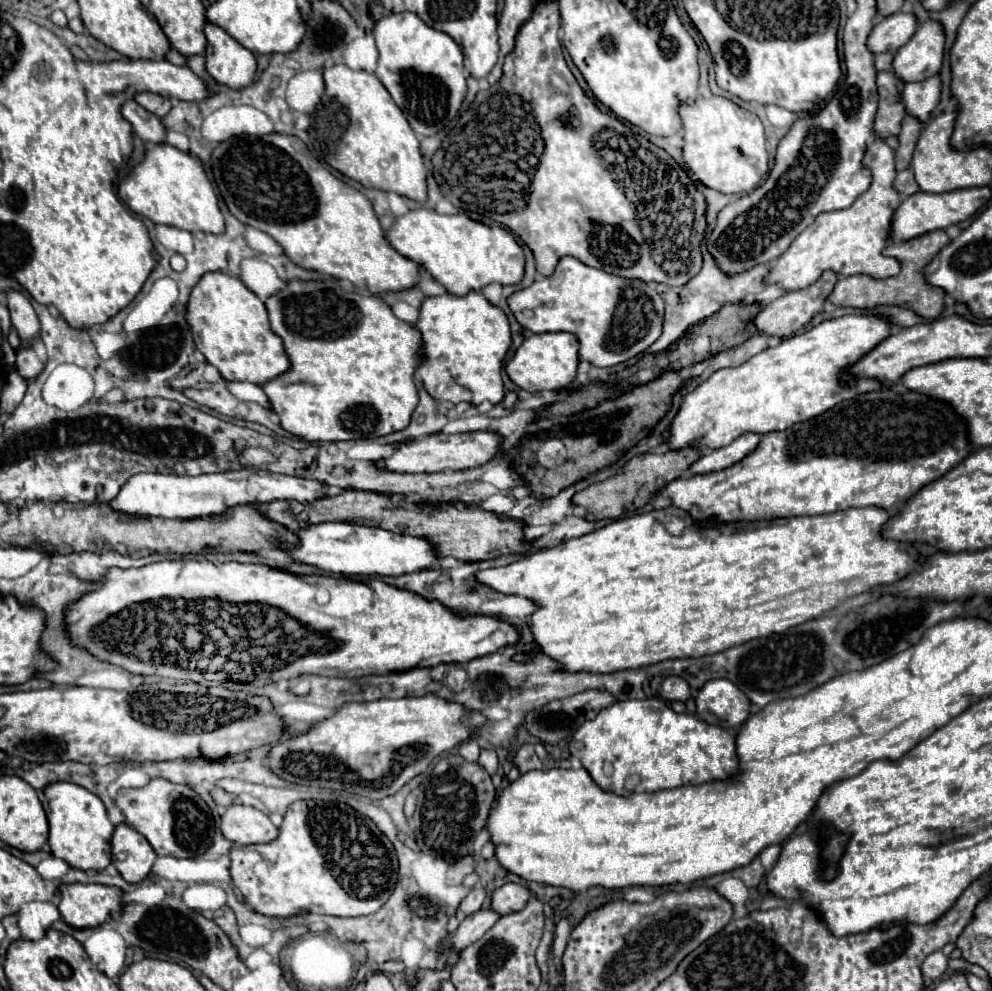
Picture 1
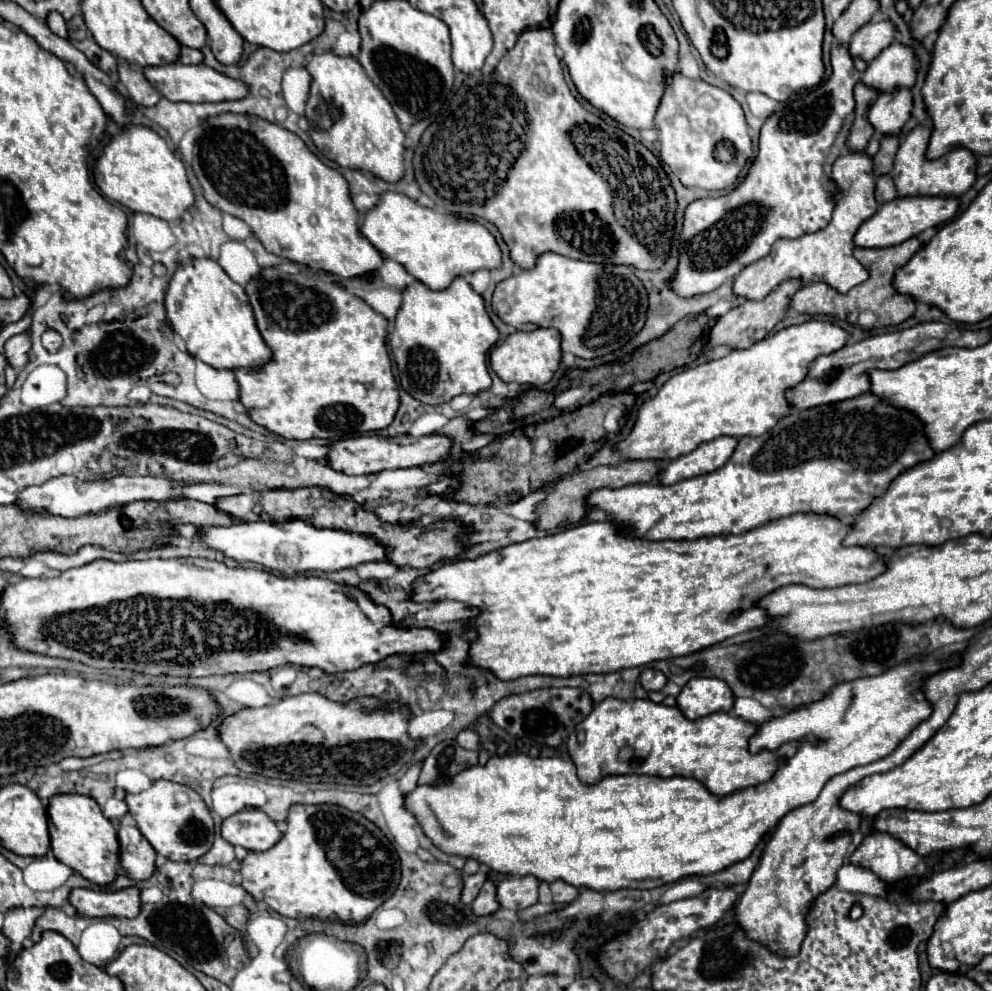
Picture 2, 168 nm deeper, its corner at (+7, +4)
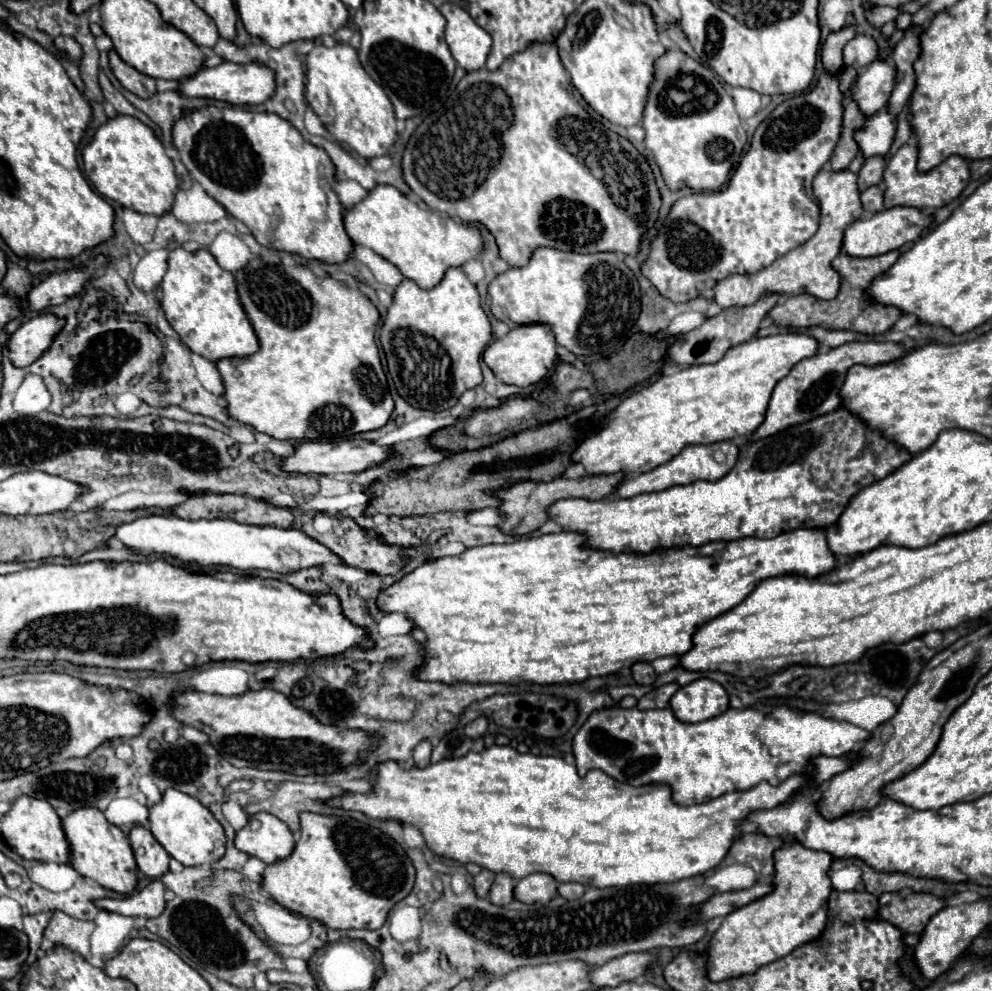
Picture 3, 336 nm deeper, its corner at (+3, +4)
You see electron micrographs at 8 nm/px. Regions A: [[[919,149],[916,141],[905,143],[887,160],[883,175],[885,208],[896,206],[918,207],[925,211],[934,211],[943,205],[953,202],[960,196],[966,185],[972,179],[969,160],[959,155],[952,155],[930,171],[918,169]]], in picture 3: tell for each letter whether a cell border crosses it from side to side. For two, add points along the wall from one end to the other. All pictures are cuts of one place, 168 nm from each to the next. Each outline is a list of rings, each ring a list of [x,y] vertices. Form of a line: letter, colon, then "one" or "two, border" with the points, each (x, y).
A: one

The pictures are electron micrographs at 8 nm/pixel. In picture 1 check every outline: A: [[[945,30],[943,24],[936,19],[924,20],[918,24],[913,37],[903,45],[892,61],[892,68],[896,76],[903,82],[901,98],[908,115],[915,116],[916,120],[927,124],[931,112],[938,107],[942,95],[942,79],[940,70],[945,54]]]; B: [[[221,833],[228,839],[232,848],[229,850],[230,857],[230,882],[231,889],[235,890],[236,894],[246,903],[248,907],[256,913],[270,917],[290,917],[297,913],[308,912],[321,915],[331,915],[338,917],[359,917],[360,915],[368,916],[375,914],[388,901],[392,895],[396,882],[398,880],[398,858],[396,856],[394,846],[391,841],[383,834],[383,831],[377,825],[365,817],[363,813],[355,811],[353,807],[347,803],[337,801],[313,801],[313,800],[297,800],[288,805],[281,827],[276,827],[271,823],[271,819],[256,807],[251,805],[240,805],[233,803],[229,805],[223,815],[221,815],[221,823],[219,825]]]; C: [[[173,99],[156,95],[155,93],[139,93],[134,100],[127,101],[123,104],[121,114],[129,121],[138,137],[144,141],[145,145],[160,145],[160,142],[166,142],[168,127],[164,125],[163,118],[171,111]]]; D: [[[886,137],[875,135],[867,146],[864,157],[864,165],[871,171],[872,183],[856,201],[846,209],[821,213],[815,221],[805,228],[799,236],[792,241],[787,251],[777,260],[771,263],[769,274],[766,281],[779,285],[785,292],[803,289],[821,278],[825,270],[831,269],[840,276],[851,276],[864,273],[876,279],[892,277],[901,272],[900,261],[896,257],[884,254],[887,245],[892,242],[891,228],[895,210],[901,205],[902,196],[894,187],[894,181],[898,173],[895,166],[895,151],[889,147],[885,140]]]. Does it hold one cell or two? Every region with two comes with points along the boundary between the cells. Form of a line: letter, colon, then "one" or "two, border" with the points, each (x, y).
A: two, border (939, 74), (935, 73), (923, 80), (903, 83)
B: two, border (279, 828), (277, 835), (268, 842), (233, 845)
C: two, border (133, 100), (148, 110), (162, 119)
D: one

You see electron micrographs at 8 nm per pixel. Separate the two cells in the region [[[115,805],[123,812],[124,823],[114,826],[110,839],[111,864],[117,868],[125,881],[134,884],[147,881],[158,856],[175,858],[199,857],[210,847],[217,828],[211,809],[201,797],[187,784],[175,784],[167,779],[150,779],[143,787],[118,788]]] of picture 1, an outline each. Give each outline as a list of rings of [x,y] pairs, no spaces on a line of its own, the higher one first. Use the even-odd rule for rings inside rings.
[[[157,777],[143,787],[118,788],[114,792],[114,803],[123,812],[125,824],[141,833],[157,856],[199,857],[212,844],[217,826],[211,809],[189,785]]]
[[[125,822],[114,826],[110,853],[111,864],[131,884],[147,881],[158,858],[149,841]]]

